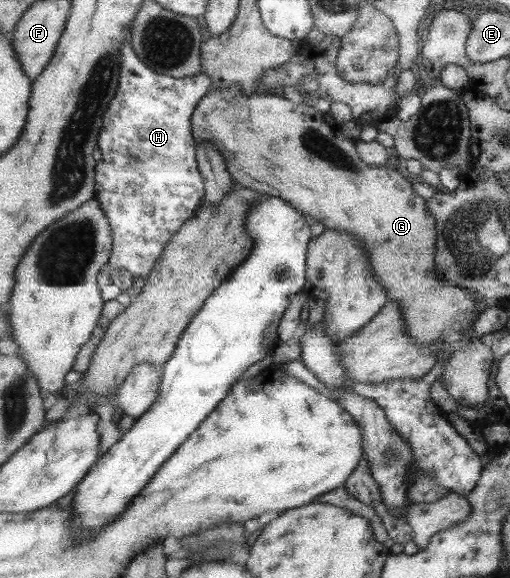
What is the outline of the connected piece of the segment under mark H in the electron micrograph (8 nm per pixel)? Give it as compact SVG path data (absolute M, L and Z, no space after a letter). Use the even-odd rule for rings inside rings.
M130 39L125 40L118 92L105 113L106 128L102 130L98 143L102 158L97 164L95 196L109 216L114 231L113 255L107 270L123 268L135 277L146 278L165 254L169 242L204 205L205 178L197 161L198 144L192 134L192 117L211 86L213 80L204 72L181 79L154 72L136 54Z

